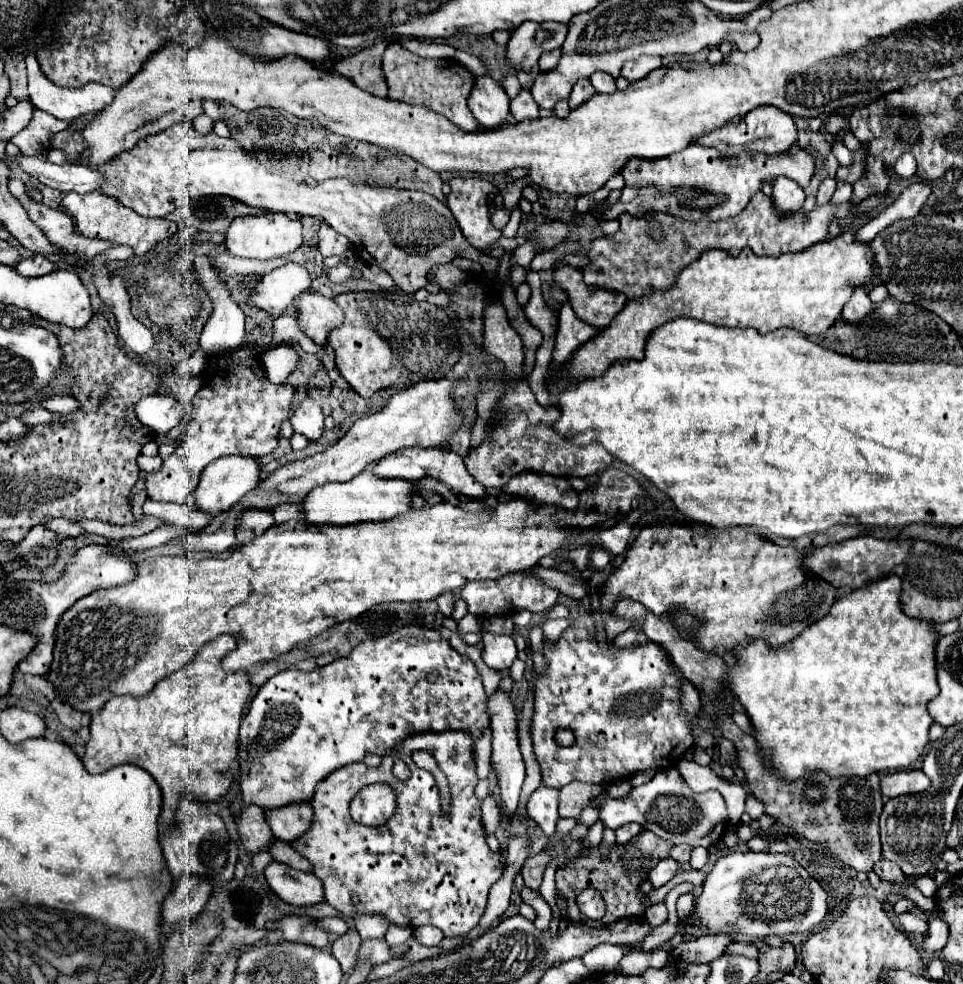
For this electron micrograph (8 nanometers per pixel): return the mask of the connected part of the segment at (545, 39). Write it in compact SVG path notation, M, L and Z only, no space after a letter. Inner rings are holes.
M523 22L507 44L507 60L511 66L529 72L543 52L565 42L569 26L561 22Z

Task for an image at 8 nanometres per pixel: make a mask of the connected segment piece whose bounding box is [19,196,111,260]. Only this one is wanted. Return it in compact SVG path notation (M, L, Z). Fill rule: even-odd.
M23 196L19 198L21 204L25 206L29 218L33 222L37 222L37 226L41 226L41 230L45 232L45 236L59 248L67 250L67 252L77 252L81 256L85 256L87 260L95 258L97 254L103 254L105 250L109 250L109 242L101 242L95 238L85 238L81 234L73 234L73 224L71 224L71 216L59 210L53 210L45 204L33 202L31 198Z

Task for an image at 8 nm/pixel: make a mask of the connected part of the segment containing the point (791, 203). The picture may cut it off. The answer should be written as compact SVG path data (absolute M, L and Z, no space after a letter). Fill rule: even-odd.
M777 178L773 182L773 202L781 212L793 212L803 206L805 192L797 182L789 178Z

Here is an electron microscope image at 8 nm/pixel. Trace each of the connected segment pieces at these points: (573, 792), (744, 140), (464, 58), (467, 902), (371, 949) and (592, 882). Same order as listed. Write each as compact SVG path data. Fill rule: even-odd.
M571 782L561 788L559 794L559 816L561 818L577 818L591 804L593 798L603 794L607 784L587 784L587 782Z
M761 106L749 112L745 118L741 118L739 124L723 126L721 134L721 144L725 146L745 146L761 140L765 144L759 144L759 152L765 154L787 152L797 142L797 128L793 118L783 110L777 110L775 106Z
M457 50L457 52L455 52L455 60L461 62L463 66L467 66L475 76L483 76L483 74L487 74L485 66L481 64L481 60L479 60L475 54L469 54L469 52L463 52L463 50Z
M447 730L447 732L421 732L411 734L407 738L417 738L417 750L427 750L437 766L445 772L451 788L451 812L449 816L441 814L439 806L439 790L431 772L415 766L411 760L411 752L403 750L397 752L397 758L403 758L411 768L411 778L407 782L397 782L393 778L393 756L383 756L377 768L365 766L365 762L345 764L331 774L327 774L321 782L317 782L317 790L311 796L313 818L309 830L291 842L293 850L297 850L303 858L307 858L313 866L313 874L321 880L325 890L325 902L329 902L335 910L343 916L381 916L391 924L397 926L411 926L419 928L423 924L431 924L443 930L445 936L461 936L475 928L485 914L487 896L491 886L501 878L505 864L501 862L499 852L491 852L487 846L487 834L481 824L481 800L475 796L477 786L477 772L475 772L475 758L473 758L473 738L461 730ZM369 784L387 784L393 790L401 790L397 796L397 810L383 826L365 826L351 818L349 804L355 794ZM351 896L359 896L359 904L353 906Z
M379 938L379 940L367 940L361 944L361 950L359 950L359 958L357 960L369 960L373 962L375 966L383 964L383 962L389 962L393 958L399 958L399 954L395 954L389 944L385 942L385 938Z
M643 830L639 836L635 836L631 842L627 844L615 844L611 848L611 858L609 860L601 860L599 850L597 848L589 848L585 856L581 856L575 864L559 868L557 870L557 890L567 898L569 904L569 920L573 922L581 922L581 910L575 904L575 898L581 890L585 888L595 888L603 894L603 900L607 904L607 912L605 912L605 924L617 922L621 918L643 918L645 916L645 908L643 908L643 894L637 890L639 884L643 880L647 880L649 868L657 866L659 860L669 858L669 850L673 848L671 842L665 842L663 838L657 838L657 834L649 834L649 830Z

